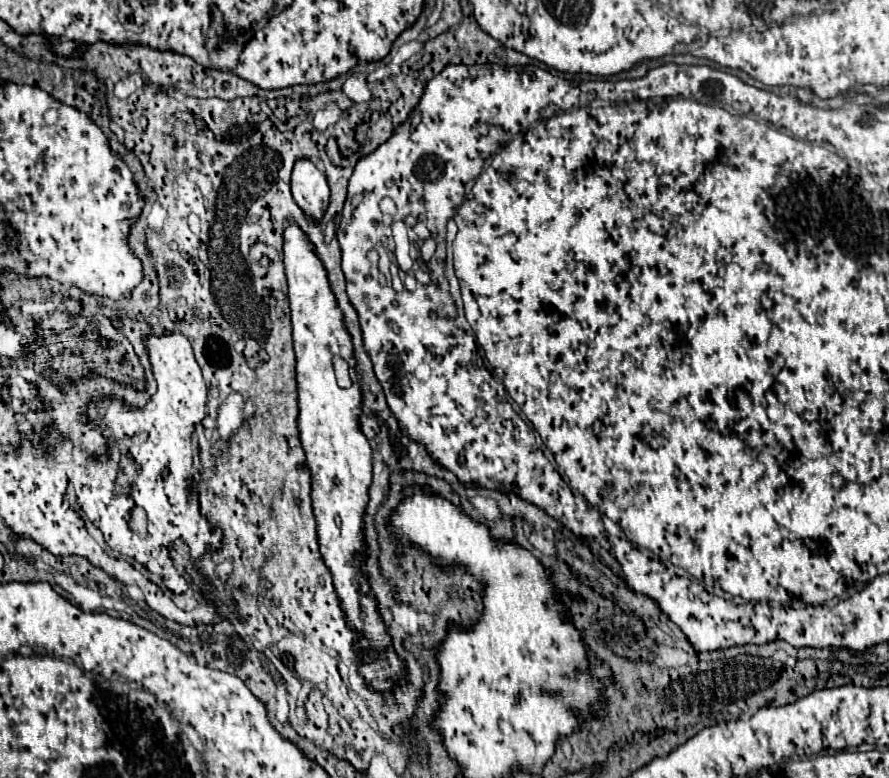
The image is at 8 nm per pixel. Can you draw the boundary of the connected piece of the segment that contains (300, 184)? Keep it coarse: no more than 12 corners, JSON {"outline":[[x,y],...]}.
{"outline":[[310,158],[292,170],[292,196],[318,220],[330,200],[326,174]]}

